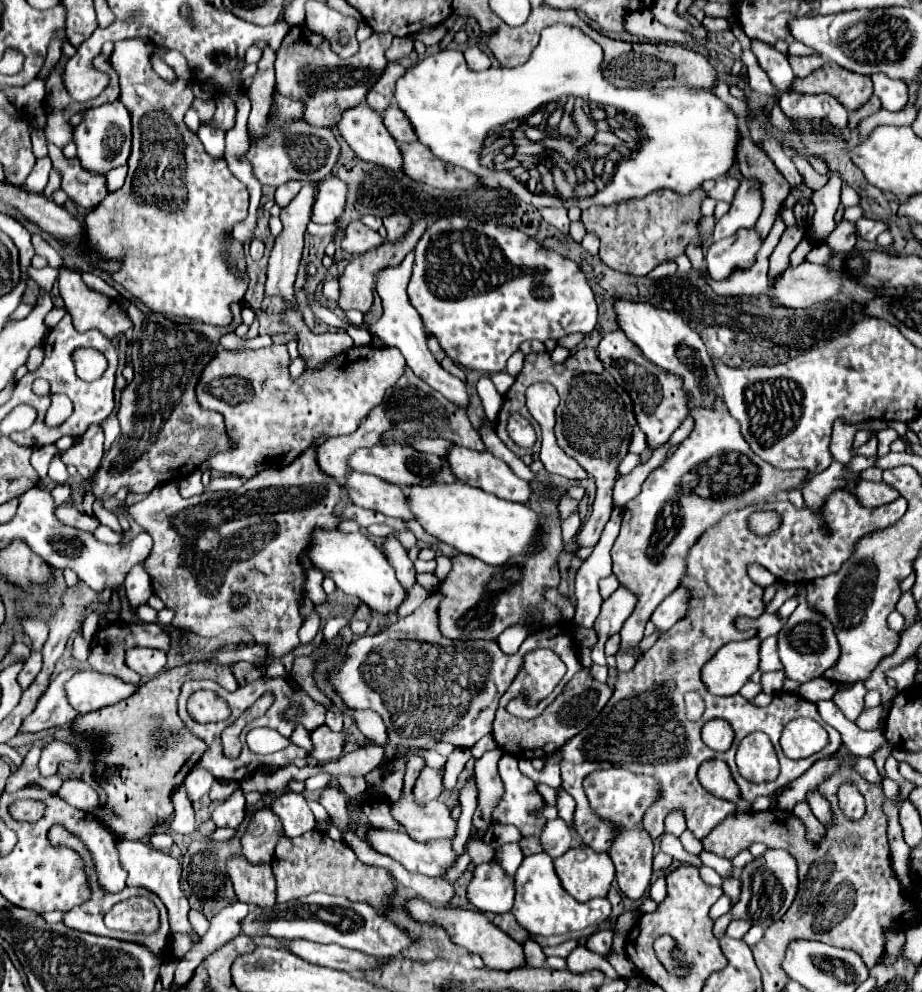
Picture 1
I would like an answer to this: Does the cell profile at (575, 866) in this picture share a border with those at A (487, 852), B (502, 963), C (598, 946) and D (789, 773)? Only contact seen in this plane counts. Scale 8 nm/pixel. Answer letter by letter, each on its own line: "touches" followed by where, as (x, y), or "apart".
A: apart
B: apart
C: apart
D: touches (594, 849)

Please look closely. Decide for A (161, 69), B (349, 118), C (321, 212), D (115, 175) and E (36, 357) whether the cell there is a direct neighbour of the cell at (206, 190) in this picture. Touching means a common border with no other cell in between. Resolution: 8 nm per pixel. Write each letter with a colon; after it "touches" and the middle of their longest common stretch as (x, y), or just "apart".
A: touches (157, 73)
B: apart
C: apart
D: touches (124, 180)
E: apart

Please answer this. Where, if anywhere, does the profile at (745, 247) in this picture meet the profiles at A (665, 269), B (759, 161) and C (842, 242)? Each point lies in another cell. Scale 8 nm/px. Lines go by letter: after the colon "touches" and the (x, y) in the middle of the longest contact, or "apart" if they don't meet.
A: apart
B: touches (758, 234)
C: apart

